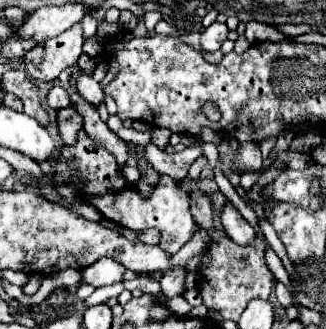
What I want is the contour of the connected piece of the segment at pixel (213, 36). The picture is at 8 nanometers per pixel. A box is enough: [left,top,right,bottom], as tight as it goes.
[201,22,227,52]

